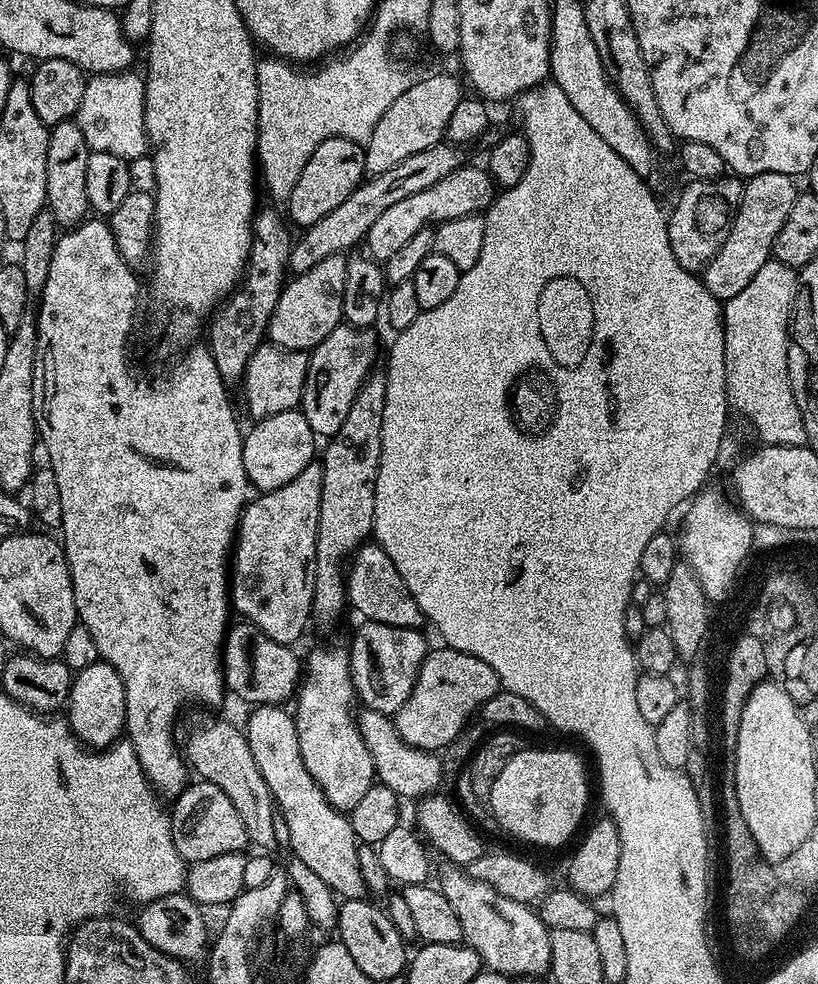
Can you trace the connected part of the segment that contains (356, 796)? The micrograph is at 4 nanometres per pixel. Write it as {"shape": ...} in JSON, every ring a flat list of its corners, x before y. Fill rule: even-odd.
{"shape":[[324,644,321,648,314,649,308,660,306,656,302,683,294,700,302,762,306,762,310,778,318,782,330,806,345,814,351,813,352,808,358,806,359,800,376,780,370,750,366,750,366,742,362,742,362,734,356,725,354,709,358,701,352,685,348,651,345,645]]}

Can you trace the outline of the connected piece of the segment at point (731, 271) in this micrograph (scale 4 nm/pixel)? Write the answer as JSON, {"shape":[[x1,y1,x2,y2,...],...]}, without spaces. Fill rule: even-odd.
{"shape":[[773,172,747,177,740,210,732,219,726,242,722,242,718,254,714,254,702,273,704,289,714,294,716,301,725,302,740,294,763,264,773,259,774,238,778,238,778,230,782,230,782,222,786,222,790,206,794,206,798,195,796,184,793,177]]}

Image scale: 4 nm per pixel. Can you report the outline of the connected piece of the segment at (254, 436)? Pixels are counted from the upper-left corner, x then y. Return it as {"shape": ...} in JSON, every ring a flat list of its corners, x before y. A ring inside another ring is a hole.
{"shape":[[293,410,282,414,274,414,273,416,267,416,265,420,255,421,251,426,253,428,247,429,244,438,242,462,246,466,249,485,257,493,273,492,278,490,278,486,286,486,290,482,294,482,294,478,298,478,298,474,302,474,302,470,306,470,306,466,313,463,315,456,312,455,315,452,317,455,318,452,318,438,310,430,310,422,306,422,303,412]]}

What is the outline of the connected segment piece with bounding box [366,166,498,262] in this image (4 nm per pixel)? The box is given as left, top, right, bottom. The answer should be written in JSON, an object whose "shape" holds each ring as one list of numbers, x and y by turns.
{"shape":[[468,167,455,168,450,174,446,174,446,178,442,178,442,182,434,182,434,186,426,190,418,190,418,194,410,194,410,198,402,198,402,202,394,202,394,206,390,206,390,210,382,213,374,221,374,226,370,226,366,237,367,255,377,262,386,262,422,229,439,226,445,220,474,216,490,207,498,192,496,185,492,183,491,176,483,167]]}

